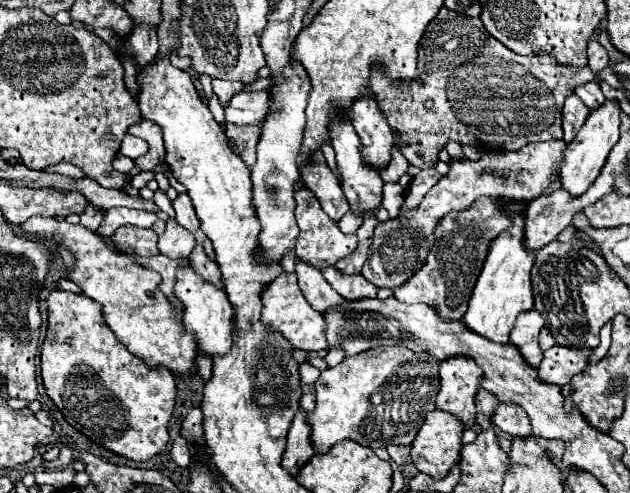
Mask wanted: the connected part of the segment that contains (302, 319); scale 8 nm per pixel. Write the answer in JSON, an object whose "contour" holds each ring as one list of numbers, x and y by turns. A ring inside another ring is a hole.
{"contour":[[281,272,269,284,269,288,261,296,261,300,263,300,263,312,261,312,263,324,269,330,277,330,279,334,283,334,291,342,293,348,299,348,299,350,305,350,305,352,319,352,319,350,327,348,327,340,325,340,325,320,305,300,303,292,297,286,297,276,295,274]]}

